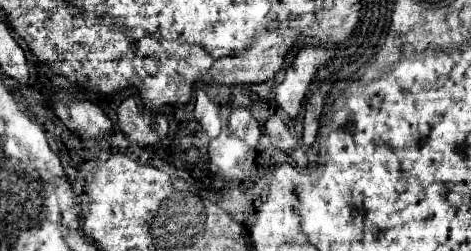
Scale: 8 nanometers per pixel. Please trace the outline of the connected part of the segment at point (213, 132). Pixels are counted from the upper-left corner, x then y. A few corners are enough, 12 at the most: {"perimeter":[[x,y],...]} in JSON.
{"perimeter":[[201,87],[195,117],[209,137],[221,131],[219,109]]}

